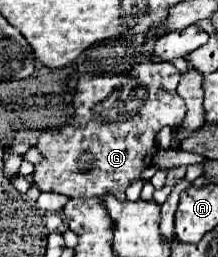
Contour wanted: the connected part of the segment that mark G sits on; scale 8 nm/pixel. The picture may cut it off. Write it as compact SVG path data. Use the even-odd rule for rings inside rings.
M171 62L137 64L127 74L81 76L75 92L75 118L67 130L43 134L37 142L37 150L45 156L33 172L37 188L69 198L103 196L109 190L123 202L125 190L151 166L159 130L183 122L183 98L177 94L179 78L181 74ZM81 154L93 156L89 170L81 170Z

